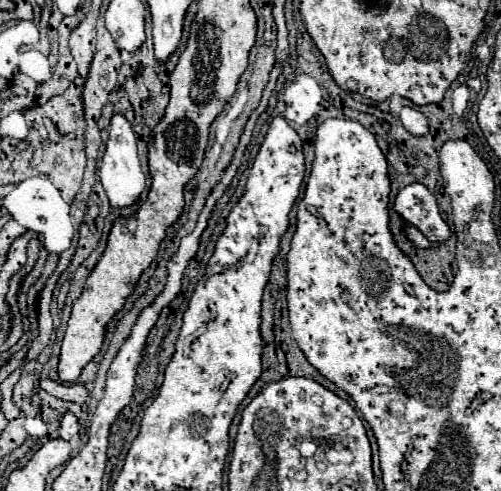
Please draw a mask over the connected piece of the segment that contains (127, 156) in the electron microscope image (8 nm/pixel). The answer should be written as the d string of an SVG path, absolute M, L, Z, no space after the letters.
M113 115L113 119L111 119L109 141L107 141L105 155L101 159L99 179L101 179L101 185L103 185L105 193L107 193L109 203L111 203L113 209L133 205L141 197L141 193L145 189L145 175L141 173L141 165L139 165L139 157L137 157L135 133L131 131L131 125L123 115Z

